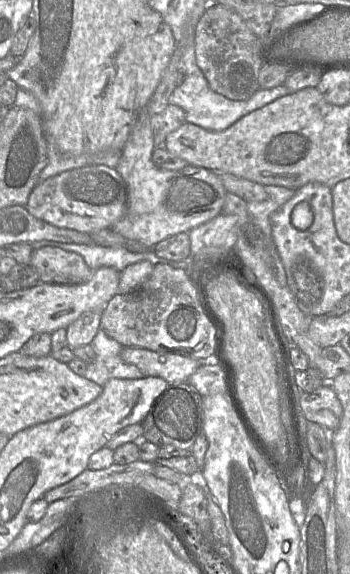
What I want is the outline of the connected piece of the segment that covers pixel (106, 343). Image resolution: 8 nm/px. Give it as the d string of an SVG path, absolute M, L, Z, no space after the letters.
M99 329L91 345L96 352L96 359L87 365L85 378L103 387L112 378L141 379L147 377L146 372L121 358L121 351L124 347L102 329Z

